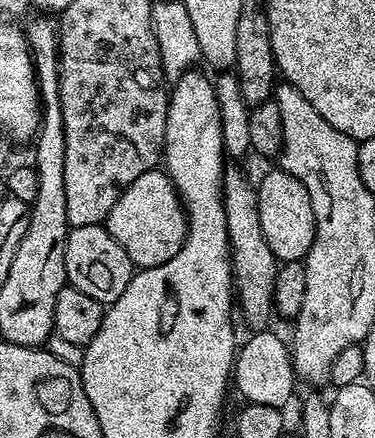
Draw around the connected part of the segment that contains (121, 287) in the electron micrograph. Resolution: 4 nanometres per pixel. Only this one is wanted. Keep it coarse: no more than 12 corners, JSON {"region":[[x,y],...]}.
{"region":[[95,223],[71,228],[68,283],[113,303],[130,285],[126,249]]}

